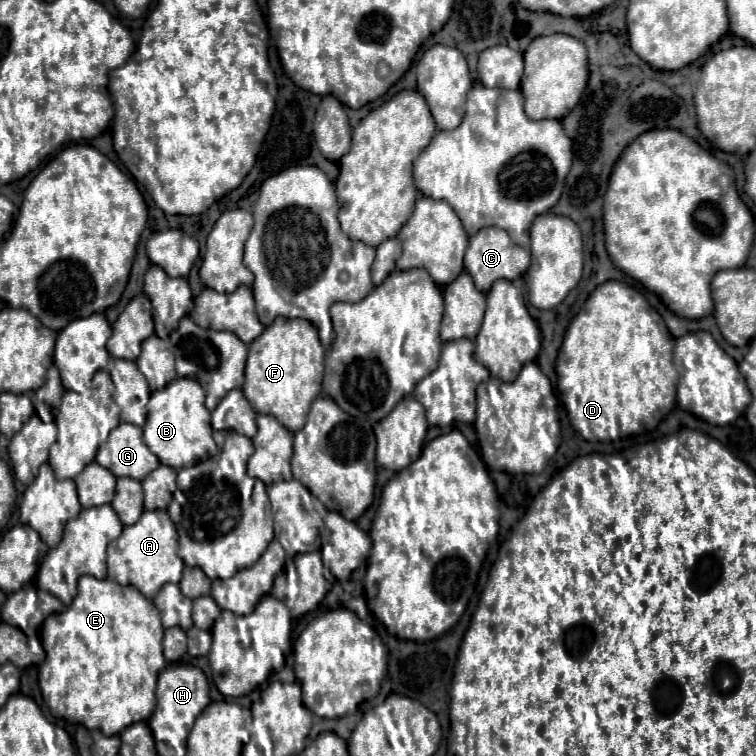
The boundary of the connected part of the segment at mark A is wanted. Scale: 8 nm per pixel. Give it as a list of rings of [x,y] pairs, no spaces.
[[[144,511],[142,517],[134,525],[124,527],[122,535],[108,547],[108,577],[112,581],[118,581],[120,585],[132,585],[144,597],[152,599],[164,583],[178,583],[182,577],[184,563],[176,551],[178,551],[178,533],[176,533],[176,525],[170,521],[168,513],[166,511]]]

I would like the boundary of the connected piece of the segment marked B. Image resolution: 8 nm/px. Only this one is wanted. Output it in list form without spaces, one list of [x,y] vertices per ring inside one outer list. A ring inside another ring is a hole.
[[[174,379],[162,391],[154,391],[148,401],[148,419],[144,425],[144,441],[162,465],[176,471],[196,465],[202,459],[214,457],[218,447],[212,439],[210,411],[204,405],[204,389],[194,379]]]

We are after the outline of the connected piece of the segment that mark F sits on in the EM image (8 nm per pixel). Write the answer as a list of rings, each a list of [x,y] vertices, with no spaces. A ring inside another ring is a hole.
[[[278,317],[264,333],[248,345],[244,395],[256,413],[274,415],[288,431],[296,433],[304,427],[310,403],[322,393],[324,347],[320,345],[316,327],[306,319]]]

